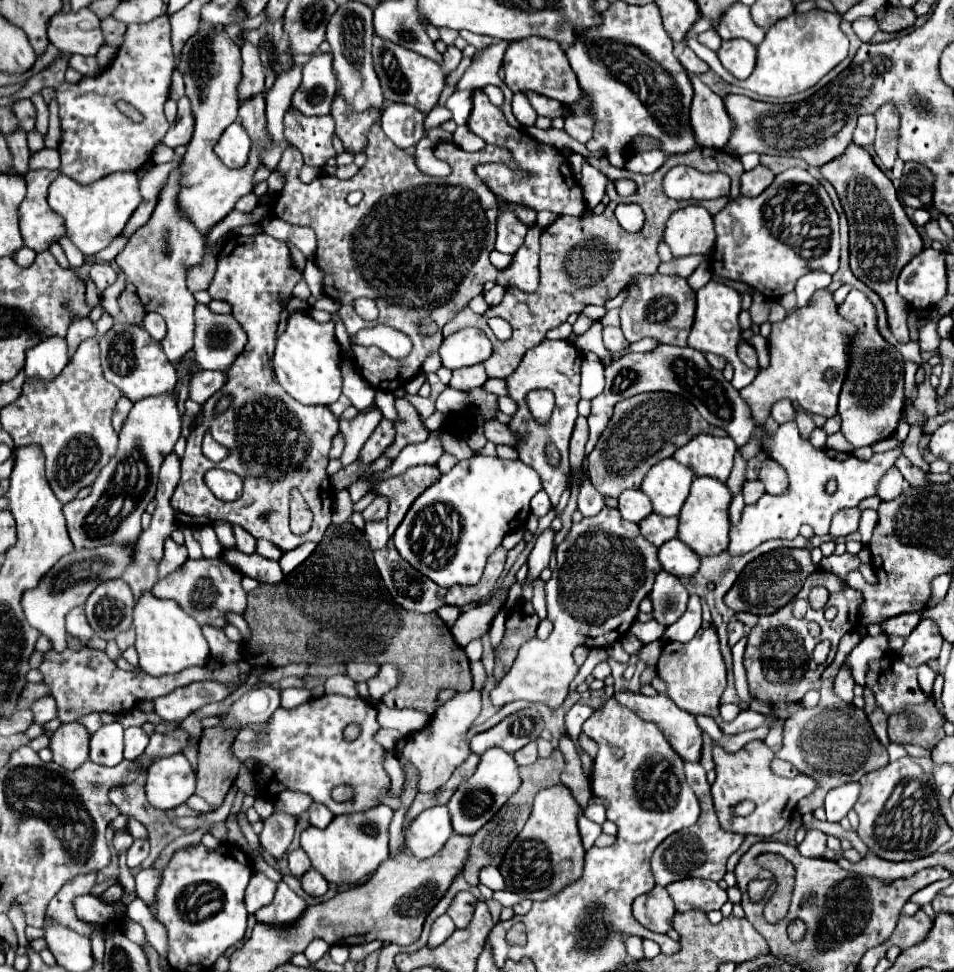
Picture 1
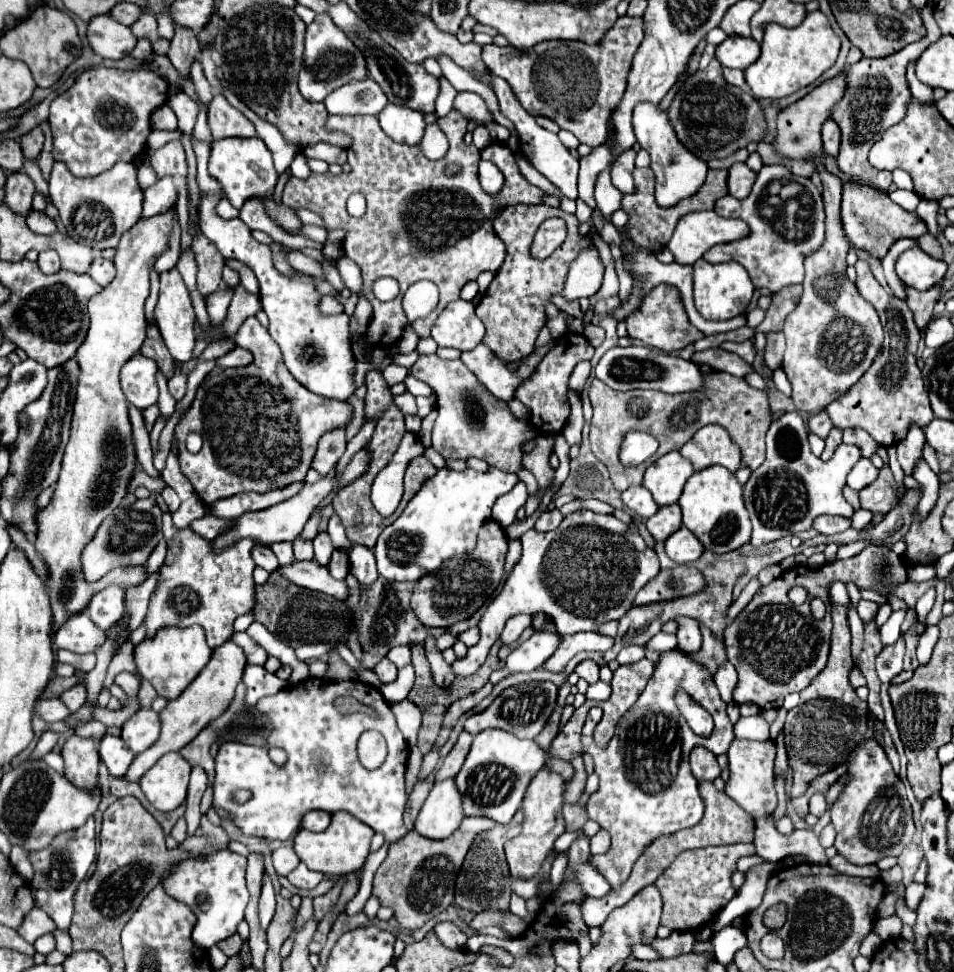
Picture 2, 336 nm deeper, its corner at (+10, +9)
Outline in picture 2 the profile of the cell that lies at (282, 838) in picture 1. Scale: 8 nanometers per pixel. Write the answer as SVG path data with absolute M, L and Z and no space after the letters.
M265 873L263 875L263 891L261 891L261 899L259 899L259 919L261 919L263 929L267 929L273 913L275 913L275 891L273 891L271 877Z

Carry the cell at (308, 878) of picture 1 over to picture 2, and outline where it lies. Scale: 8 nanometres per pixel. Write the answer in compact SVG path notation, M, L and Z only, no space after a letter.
M299 863L299 867L293 869L293 871L287 875L287 879L289 879L295 887L299 887L299 889L313 889L313 887L319 885L319 881L323 879L323 875L311 871L305 863Z

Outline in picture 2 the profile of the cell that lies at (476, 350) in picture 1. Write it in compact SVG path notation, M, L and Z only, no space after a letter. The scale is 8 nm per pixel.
M457 299L445 307L431 329L431 337L439 347L469 351L481 343L485 335L483 321L475 315L475 305Z

